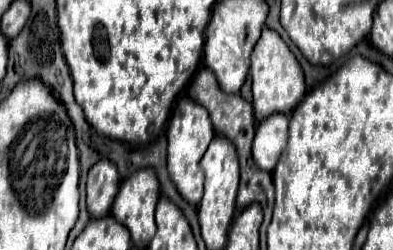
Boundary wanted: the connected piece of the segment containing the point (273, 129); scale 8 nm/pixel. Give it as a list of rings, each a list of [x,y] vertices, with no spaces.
[[[274,113],[258,121],[252,155],[260,169],[264,171],[274,169],[280,153],[286,147],[286,139],[288,139],[288,117],[284,113]]]

